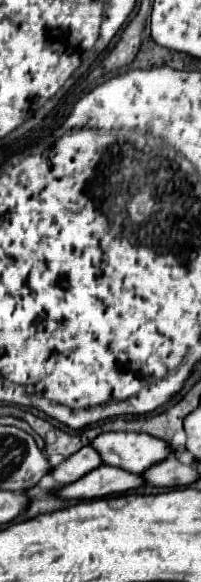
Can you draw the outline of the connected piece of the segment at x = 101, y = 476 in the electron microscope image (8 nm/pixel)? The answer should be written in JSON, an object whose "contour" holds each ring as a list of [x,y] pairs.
{"contour":[[[100,465],[84,479],[66,487],[58,487],[58,495],[64,499],[100,499],[138,489],[142,485],[146,485],[144,477],[136,473],[112,465]]]}

